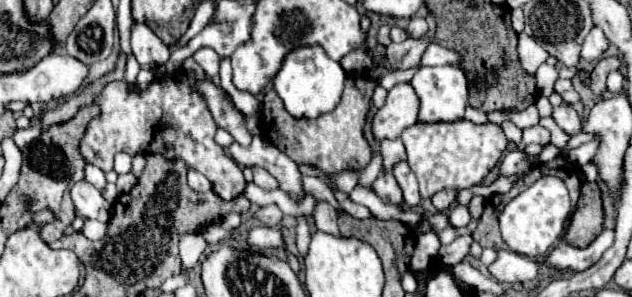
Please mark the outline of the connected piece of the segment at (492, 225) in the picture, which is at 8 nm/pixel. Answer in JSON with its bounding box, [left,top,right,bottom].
[473,167,537,249]

